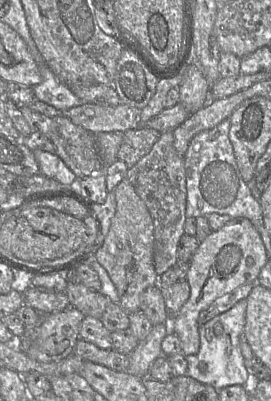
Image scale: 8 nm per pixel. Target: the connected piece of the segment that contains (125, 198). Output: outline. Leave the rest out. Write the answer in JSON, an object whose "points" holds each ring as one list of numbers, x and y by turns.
{"points":[[127,178,114,189,116,211,109,230,101,241,95,259,107,271,119,296,119,305,127,313,140,311,143,292,158,285,159,276,154,268,154,225,149,210,137,195]]}

